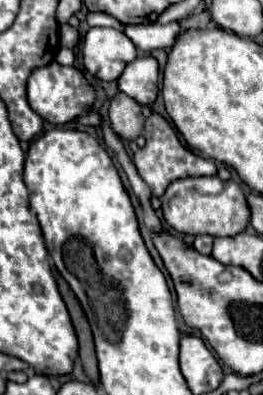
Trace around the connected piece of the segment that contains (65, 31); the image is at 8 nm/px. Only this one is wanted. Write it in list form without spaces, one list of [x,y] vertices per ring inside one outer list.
[[[68,23],[60,25],[59,36],[60,46],[70,49],[73,49],[80,40],[78,30],[70,26]]]

